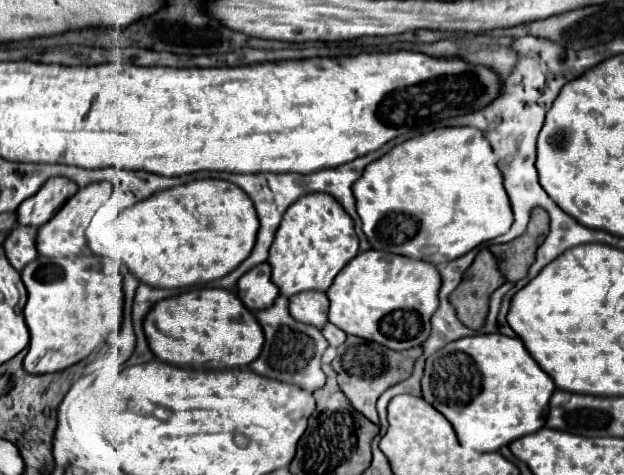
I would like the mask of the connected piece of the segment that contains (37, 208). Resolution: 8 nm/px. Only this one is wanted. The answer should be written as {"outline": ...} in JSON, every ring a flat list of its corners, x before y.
{"outline":[[65,177,47,179,45,187,41,187,37,195,21,203,21,207,17,209,17,221,21,225,41,227,65,205,67,199,71,199,77,193,77,189,79,189,77,183,71,183,71,179]]}

